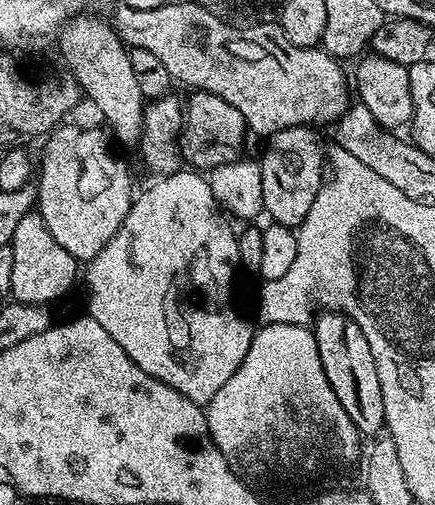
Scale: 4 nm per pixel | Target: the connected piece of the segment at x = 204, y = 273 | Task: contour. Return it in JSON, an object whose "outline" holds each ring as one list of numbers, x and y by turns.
{"outline":[[179,169,157,178,153,187,133,198,126,221,122,221,118,233,106,241,104,248,87,260,88,272,85,275,83,272,82,279,88,282,87,314,126,349,126,357,150,377,182,393,182,397,207,405,242,365,254,327,232,304,232,282,240,267,237,232,232,232,207,178,187,170]]}

